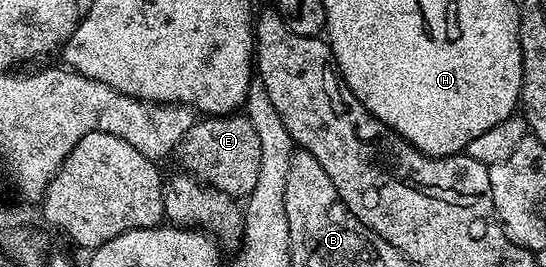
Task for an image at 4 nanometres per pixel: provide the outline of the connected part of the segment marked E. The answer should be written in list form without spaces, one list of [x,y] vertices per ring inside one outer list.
[[[247,114],[214,115],[197,118],[196,124],[182,137],[178,148],[180,163],[187,174],[233,197],[246,197],[258,185],[258,165],[262,157],[262,141],[250,125]]]

